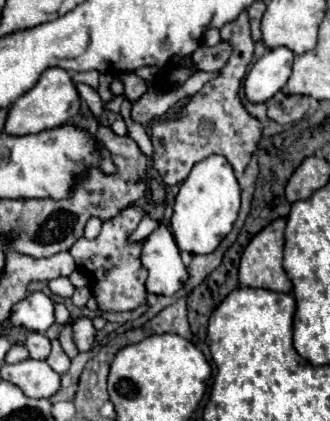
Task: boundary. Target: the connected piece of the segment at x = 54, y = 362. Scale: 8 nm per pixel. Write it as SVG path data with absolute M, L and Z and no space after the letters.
M58 338L52 340L52 352L50 352L50 356L46 358L46 362L48 362L50 368L52 368L54 372L58 372L58 374L64 374L64 372L70 368L70 358L64 354Z

